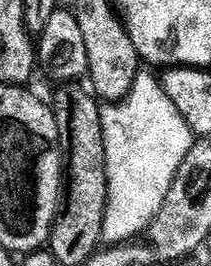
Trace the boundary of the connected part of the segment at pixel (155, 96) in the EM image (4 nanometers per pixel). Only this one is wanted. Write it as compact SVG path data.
M137 86L128 91L122 100L104 102L100 106L102 134L106 142L106 170L108 171L108 205L104 219L103 239L109 245L131 242L152 224L152 219L162 213L162 202L170 194L170 186L186 158L190 154L194 137L186 118L178 114L178 108L166 98L163 88Z

